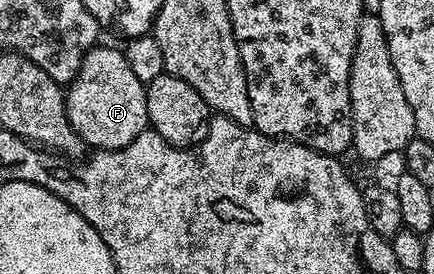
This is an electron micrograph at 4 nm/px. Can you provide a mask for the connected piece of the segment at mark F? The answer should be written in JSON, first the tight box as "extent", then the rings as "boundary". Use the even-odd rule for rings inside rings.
{"extent":[64,44,149,150],"boundary":[[[104,44],[93,45],[64,94],[70,127],[74,127],[85,146],[93,150],[121,149],[134,143],[140,132],[149,128],[145,82],[140,81],[130,63],[126,63],[123,48],[111,49]]]}

